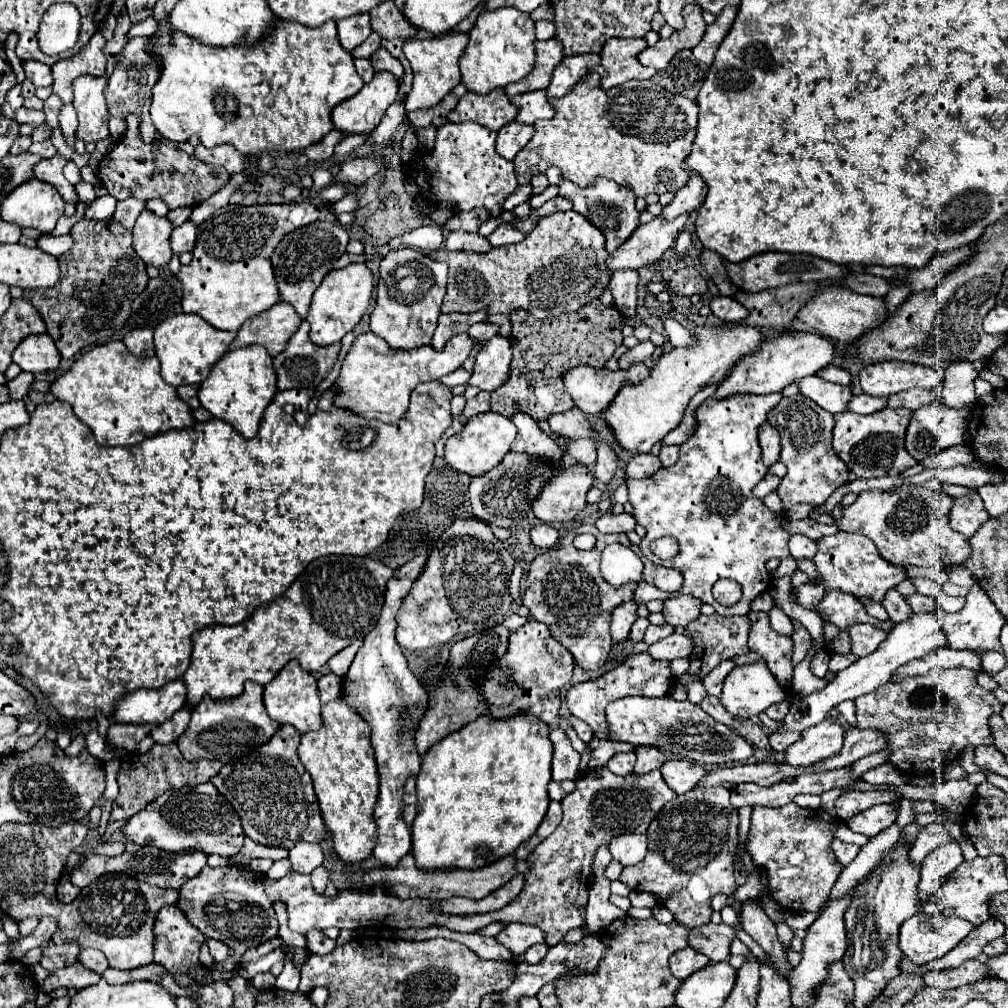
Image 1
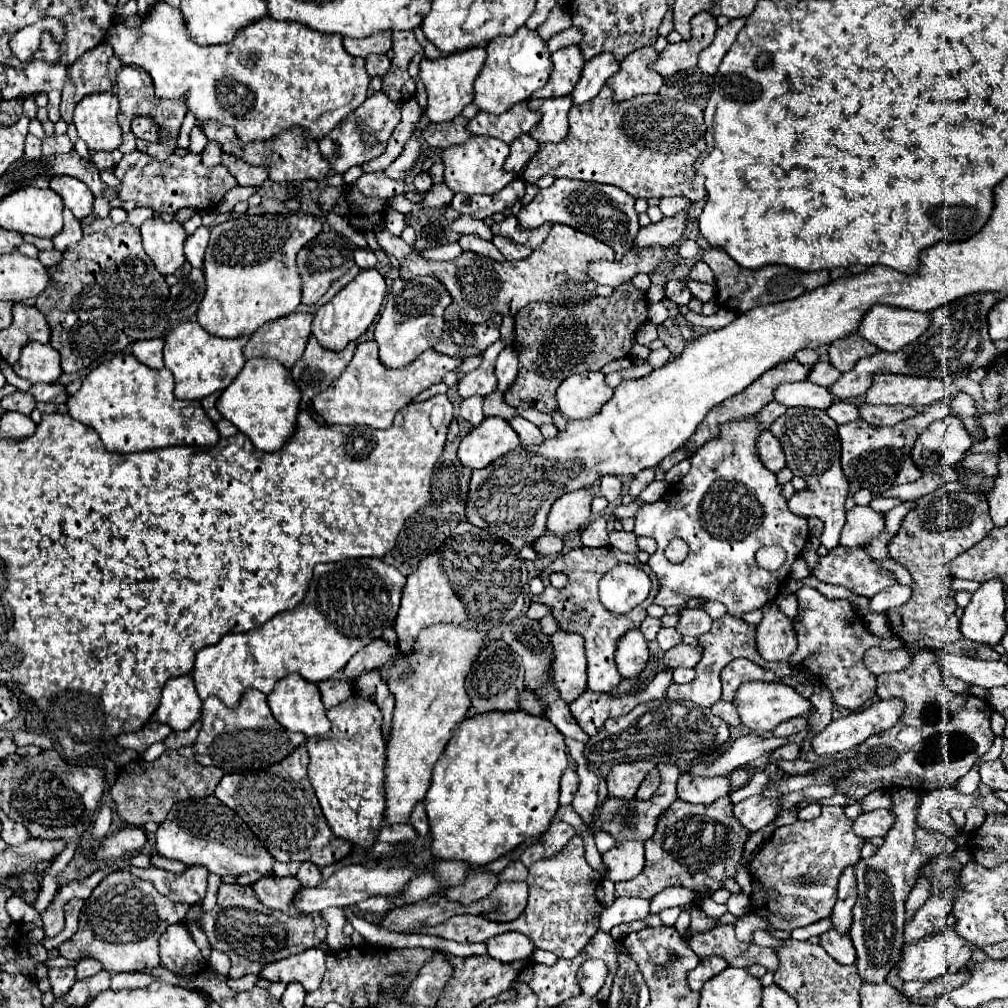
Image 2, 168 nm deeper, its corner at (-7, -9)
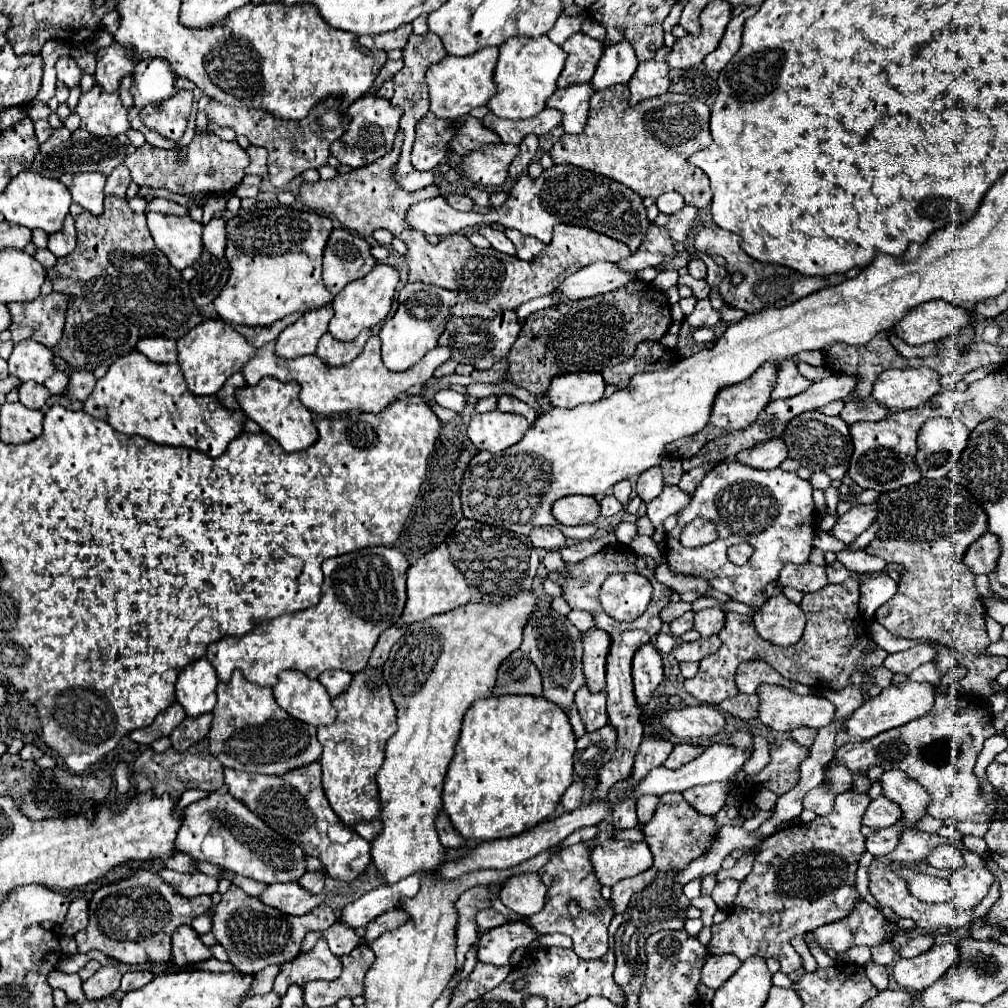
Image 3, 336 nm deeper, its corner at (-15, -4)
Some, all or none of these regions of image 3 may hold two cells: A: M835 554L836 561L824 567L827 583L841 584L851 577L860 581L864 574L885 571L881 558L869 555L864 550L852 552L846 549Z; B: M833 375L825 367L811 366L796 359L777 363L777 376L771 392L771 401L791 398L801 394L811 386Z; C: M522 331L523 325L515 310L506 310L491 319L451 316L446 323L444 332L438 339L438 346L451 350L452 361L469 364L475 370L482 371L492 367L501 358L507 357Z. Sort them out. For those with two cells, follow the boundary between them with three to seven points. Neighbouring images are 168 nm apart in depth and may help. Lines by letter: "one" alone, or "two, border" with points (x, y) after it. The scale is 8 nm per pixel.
A: two, border (836, 561), (839, 561), (847, 569), (863, 574)
B: two, border (797, 361), (797, 371), (811, 382)
C: one

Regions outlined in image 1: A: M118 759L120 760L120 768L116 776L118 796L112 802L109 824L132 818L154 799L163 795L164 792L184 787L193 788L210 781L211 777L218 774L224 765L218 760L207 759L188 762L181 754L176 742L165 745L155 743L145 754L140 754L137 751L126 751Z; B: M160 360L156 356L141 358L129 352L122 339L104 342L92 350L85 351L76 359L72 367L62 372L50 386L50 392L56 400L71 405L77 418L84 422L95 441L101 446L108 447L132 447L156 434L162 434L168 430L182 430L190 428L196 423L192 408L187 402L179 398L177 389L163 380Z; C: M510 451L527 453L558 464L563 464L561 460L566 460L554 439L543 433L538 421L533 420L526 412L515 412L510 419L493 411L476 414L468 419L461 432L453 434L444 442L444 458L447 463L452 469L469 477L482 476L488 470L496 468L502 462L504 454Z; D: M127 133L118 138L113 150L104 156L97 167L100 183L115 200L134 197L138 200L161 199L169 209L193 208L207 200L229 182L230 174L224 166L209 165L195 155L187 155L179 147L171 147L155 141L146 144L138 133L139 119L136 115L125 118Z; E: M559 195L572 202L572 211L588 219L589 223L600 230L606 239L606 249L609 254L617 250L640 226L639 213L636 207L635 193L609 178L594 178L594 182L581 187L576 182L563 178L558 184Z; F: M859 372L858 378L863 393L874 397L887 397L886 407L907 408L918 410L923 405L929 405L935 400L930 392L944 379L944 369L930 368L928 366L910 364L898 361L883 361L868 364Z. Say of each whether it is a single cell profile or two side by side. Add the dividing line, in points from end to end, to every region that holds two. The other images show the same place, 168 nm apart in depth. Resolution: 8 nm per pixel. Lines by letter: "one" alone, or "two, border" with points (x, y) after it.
A: one
B: one
C: two, border (510, 419), (516, 430), (515, 437), (509, 446), (510, 450)
D: one
E: one
F: two, border (929, 390), (915, 386), (903, 389), (887, 397)

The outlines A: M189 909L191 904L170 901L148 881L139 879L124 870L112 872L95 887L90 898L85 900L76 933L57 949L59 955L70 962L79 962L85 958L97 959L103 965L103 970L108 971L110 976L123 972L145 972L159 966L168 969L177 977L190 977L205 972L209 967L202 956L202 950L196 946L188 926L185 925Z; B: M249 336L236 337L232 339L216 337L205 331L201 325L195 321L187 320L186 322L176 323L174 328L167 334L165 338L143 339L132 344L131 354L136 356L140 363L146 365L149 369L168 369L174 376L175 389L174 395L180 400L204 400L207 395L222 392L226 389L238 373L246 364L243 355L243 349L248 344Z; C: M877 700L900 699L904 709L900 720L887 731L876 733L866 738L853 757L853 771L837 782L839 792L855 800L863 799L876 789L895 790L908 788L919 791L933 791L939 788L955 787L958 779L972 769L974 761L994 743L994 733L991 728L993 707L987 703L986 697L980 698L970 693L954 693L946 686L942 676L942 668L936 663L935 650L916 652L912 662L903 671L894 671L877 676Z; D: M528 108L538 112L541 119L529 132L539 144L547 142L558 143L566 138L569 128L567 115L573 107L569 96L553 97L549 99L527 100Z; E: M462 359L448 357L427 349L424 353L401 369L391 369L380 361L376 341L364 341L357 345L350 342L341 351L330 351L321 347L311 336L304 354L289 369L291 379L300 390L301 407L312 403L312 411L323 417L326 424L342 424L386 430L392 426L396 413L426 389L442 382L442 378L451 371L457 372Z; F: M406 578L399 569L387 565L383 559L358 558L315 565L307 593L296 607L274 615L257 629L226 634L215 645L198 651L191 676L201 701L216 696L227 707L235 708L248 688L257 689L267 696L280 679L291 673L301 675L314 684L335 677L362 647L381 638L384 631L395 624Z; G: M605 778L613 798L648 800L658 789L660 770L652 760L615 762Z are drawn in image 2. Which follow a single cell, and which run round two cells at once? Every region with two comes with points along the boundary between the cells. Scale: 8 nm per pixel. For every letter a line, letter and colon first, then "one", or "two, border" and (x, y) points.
A: two, border (184, 922), (179, 921), (170, 924), (159, 937), (159, 965)
B: two, border (165, 338), (162, 347), (162, 360), (165, 367)
C: one
D: one
E: two, border (357, 345), (348, 364), (341, 373), (324, 390), (315, 395), (311, 401)
F: one
G: two, border (656, 768), (653, 767), (645, 775), (635, 792), (635, 797)

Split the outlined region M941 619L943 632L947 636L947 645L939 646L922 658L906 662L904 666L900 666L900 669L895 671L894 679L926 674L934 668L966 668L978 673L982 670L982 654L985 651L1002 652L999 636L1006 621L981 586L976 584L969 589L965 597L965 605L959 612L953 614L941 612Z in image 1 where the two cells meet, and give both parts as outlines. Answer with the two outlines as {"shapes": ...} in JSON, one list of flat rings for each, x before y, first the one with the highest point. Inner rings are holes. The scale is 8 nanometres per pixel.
{"shapes":[[[974,585,965,597,965,605,959,612,950,614,941,612,942,629,947,636,947,645,953,649,969,649,984,653,985,651,1002,652,999,636,1003,625,1006,624,1001,612,994,606,993,601,981,586]],[[949,645,939,646,931,653,906,662,895,671,894,679,903,679,907,676,917,676,929,673,934,668,951,669,966,668,978,673,982,669,982,653,969,649,953,649]]]}

